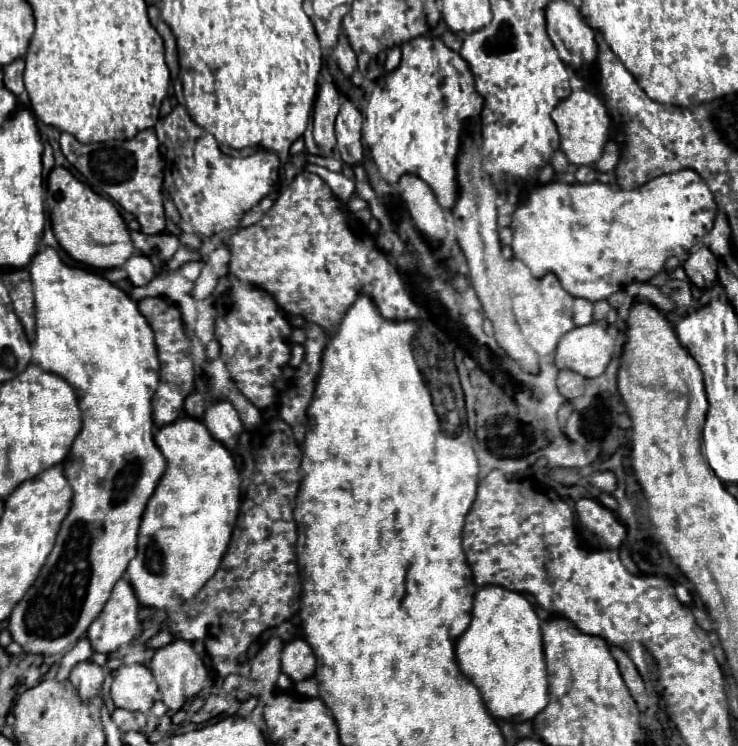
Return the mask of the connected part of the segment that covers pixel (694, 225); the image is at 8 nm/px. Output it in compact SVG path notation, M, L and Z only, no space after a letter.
M680 169L680 171L674 171L674 173L666 173L666 175L660 175L644 185L640 185L638 189L632 189L632 191L614 191L610 185L602 183L602 181L594 181L594 183L572 183L572 185L566 185L566 183L560 183L560 181L550 181L546 185L534 185L534 189L530 193L520 193L516 191L516 187L512 187L512 193L510 193L510 203L516 205L516 211L512 215L512 251L514 251L514 257L520 259L534 277L542 277L546 273L554 273L562 287L574 295L574 297L582 297L582 299L588 299L592 303L598 303L600 299L608 299L612 293L624 289L626 285L634 283L634 281L650 281L652 277L656 277L664 263L678 255L678 257L684 257L688 255L692 249L696 249L698 245L702 245L702 239L706 237L706 233L712 229L714 225L714 219L716 219L716 213L714 213L714 195L710 191L710 187L706 185L706 181L694 173L692 169Z

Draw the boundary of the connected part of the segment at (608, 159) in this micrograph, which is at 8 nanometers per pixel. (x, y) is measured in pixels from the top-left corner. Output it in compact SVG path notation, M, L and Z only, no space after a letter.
M610 139L608 141L608 145L606 145L606 149L604 149L604 155L602 155L602 159L596 163L596 169L602 173L602 171L616 171L616 167L618 167L618 161L620 161L620 145L614 141L614 139Z

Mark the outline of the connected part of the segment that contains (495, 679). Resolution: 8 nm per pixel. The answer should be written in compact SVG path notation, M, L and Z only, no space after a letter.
M496 585L476 587L472 625L456 645L462 673L482 691L488 711L502 721L530 721L548 705L548 671L542 649L542 621L530 601Z

